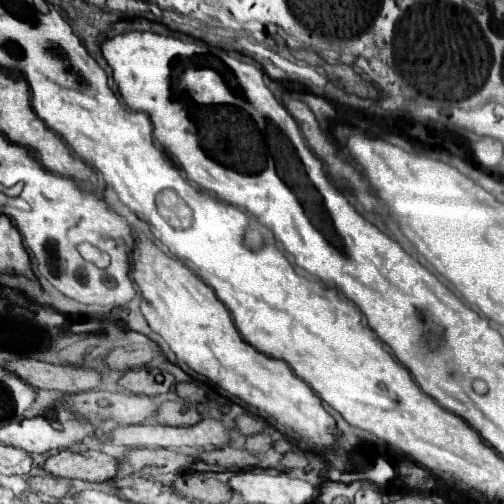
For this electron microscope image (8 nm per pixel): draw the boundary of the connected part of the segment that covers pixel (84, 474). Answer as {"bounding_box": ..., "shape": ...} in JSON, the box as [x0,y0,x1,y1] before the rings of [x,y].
{"bounding_box":[42,451,120,483],"shape":[[[60,451],[52,455],[42,467],[54,473],[56,477],[80,479],[90,483],[112,481],[120,471],[118,461],[114,457],[108,457],[98,451],[84,451],[84,453]]]}

